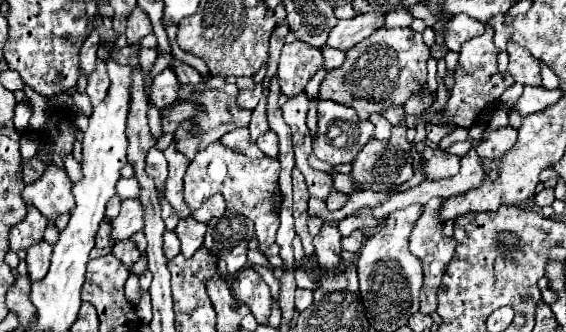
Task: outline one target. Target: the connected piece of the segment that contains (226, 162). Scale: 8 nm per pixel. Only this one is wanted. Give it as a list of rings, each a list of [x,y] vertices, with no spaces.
[[[218,142],[210,144],[190,162],[186,176],[184,176],[184,202],[194,212],[202,206],[204,200],[214,196],[214,192],[220,192],[226,201],[227,209],[234,211],[252,222],[256,222],[256,236],[258,236],[258,250],[266,252],[274,240],[278,230],[278,216],[274,214],[274,206],[270,202],[270,196],[274,192],[274,186],[278,186],[278,174],[280,174],[280,162],[272,158],[248,158],[244,154],[238,154],[230,148],[220,146]]]

